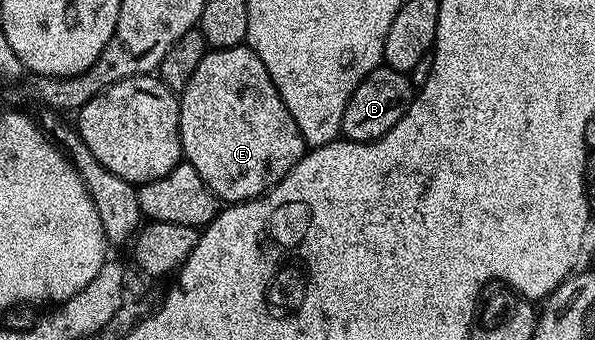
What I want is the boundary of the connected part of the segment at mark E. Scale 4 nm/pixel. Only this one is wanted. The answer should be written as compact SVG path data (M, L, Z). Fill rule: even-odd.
M249 46L208 50L207 55L201 57L201 65L193 69L193 77L189 77L189 85L185 85L178 100L183 159L201 173L201 181L205 181L216 199L224 204L244 203L246 199L265 194L291 172L293 165L297 165L305 153L301 129L297 129L293 113L285 109L285 101L281 101L281 93L277 93L277 85L273 85L269 69L265 69L261 57L257 57Z

